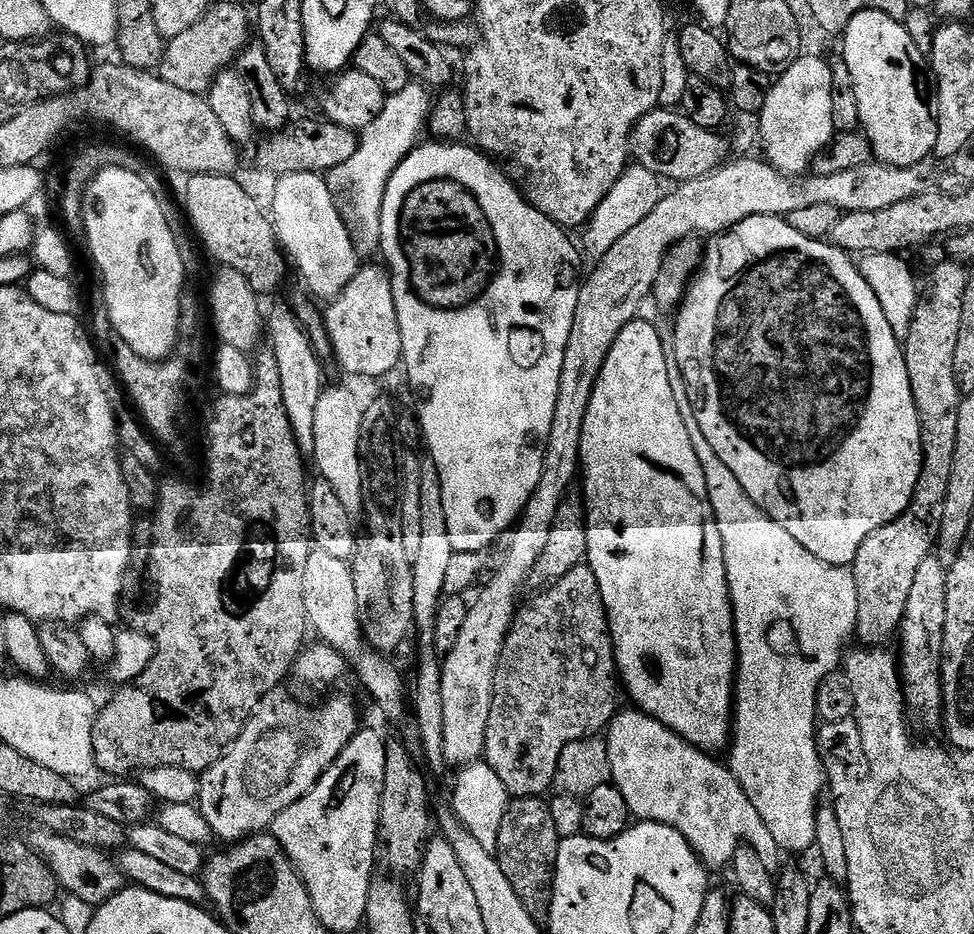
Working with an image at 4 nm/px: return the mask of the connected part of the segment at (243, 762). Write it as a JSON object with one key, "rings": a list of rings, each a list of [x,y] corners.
{"rings":[[[336,696],[333,700],[326,701],[321,708],[299,708],[292,700],[280,700],[277,704],[270,705],[269,708],[267,706],[257,708],[250,719],[245,722],[242,734],[224,751],[220,760],[211,764],[200,776],[198,807],[202,818],[206,818],[206,822],[211,826],[213,837],[217,841],[239,842],[249,836],[267,833],[271,829],[274,818],[278,814],[282,814],[282,810],[286,810],[286,806],[294,806],[294,802],[298,802],[298,798],[302,798],[320,781],[321,774],[335,762],[338,754],[342,754],[342,750],[346,750],[346,746],[356,737],[356,733],[360,731],[361,727],[362,721],[360,721],[359,714],[356,713],[356,704],[348,696]]]}

